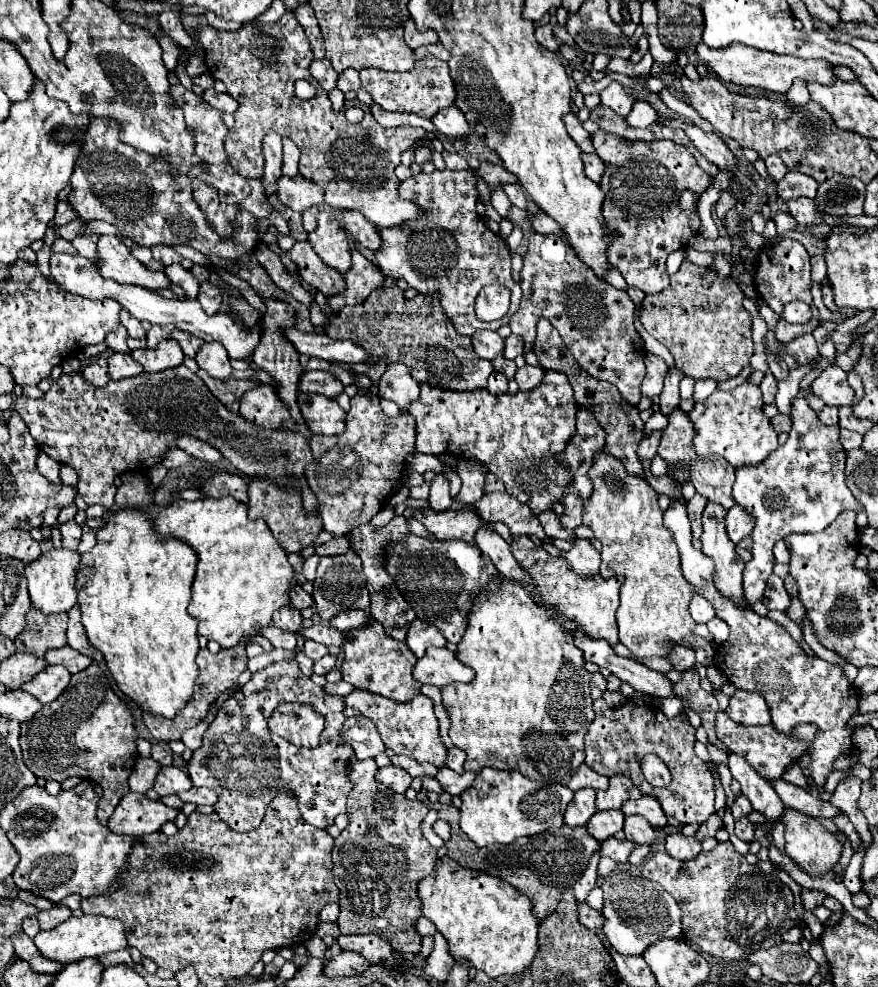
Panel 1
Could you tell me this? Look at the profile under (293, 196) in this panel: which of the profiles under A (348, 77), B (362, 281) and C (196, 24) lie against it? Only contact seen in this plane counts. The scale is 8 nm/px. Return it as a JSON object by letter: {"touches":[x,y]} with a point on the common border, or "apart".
{"A":"apart","B":"apart","C":{"touches":[316,183]}}

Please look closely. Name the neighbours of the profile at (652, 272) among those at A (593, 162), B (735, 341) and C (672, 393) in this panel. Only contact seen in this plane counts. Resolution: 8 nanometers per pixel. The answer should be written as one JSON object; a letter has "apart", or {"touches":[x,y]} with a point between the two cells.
{"A":{"touches":[603,164]},"B":{"touches":[662,290]},"C":"apart"}

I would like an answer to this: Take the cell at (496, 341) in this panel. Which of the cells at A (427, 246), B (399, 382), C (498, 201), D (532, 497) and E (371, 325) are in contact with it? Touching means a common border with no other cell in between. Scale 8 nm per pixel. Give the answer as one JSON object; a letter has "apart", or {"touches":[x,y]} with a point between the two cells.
{"A":{"touches":[483,329]},"B":"apart","C":"apart","D":"apart","E":{"touches":[475,351]}}

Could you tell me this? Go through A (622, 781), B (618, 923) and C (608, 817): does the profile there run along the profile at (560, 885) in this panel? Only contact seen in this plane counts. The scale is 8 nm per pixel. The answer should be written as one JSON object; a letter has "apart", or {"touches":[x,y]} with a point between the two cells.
{"A":"apart","B":"apart","C":{"touches":[591,834]}}

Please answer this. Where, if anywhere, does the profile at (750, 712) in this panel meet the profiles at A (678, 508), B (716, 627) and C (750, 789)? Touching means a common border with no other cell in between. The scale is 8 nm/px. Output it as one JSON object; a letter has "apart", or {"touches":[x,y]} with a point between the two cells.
{"A":{"touches":[763,698]},"B":"apart","C":"apart"}

